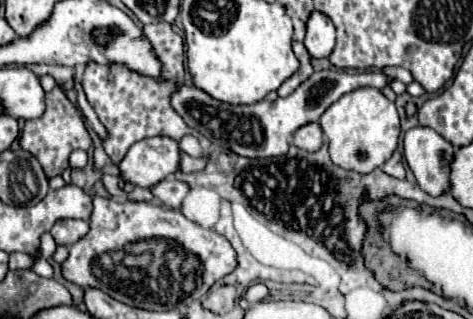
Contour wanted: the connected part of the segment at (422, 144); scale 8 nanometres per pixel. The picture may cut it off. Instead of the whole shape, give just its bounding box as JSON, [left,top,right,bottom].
[405,126,451,196]

